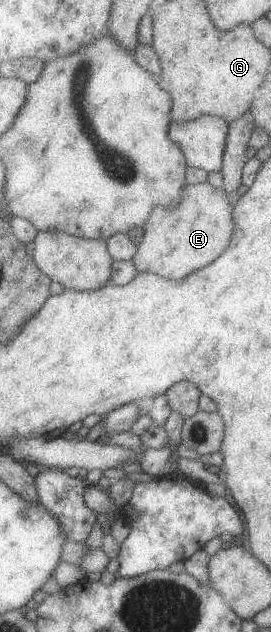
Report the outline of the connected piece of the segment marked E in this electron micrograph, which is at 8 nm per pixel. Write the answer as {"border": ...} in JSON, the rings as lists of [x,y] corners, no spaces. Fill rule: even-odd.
{"border":[[[207,180],[185,185],[178,205],[168,209],[156,207],[150,215],[144,227],[144,241],[138,245],[132,259],[138,272],[150,271],[166,279],[182,279],[220,257],[226,251],[226,245],[230,245],[235,223],[229,193],[224,187],[215,188]]]}

